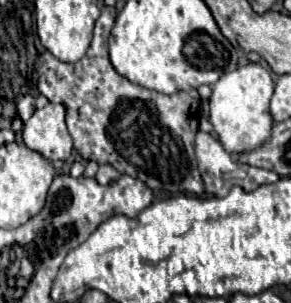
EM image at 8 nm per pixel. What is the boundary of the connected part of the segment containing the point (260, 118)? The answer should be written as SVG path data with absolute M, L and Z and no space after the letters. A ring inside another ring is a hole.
M247 62L231 72L225 72L213 86L209 98L209 120L217 132L221 146L229 154L251 152L259 148L271 132L273 118L269 116L269 100L273 94L273 77L268 67Z

